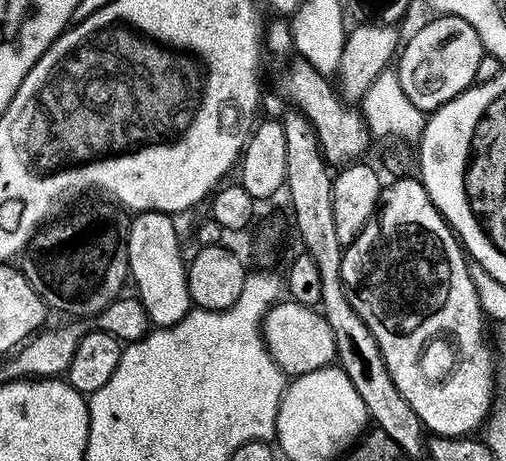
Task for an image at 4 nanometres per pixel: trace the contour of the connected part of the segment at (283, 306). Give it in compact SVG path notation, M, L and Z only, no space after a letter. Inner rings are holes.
M282 299L271 305L261 323L261 335L272 360L288 377L331 367L337 358L335 335L324 315L317 308L304 306L291 299Z

